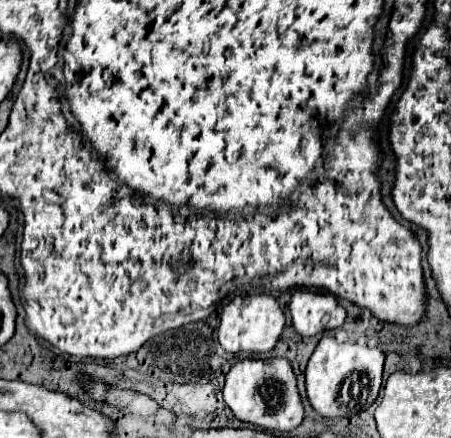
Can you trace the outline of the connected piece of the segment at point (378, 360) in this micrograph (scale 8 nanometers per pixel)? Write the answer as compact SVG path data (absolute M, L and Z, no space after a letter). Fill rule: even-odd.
M323 337L313 351L305 377L307 397L311 407L329 419L341 419L359 415L377 399L381 387L385 353L381 349L369 349L355 343L337 343L333 337ZM337 381L351 381L349 385L337 385Z

